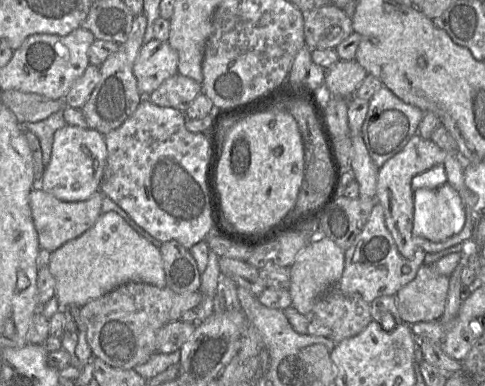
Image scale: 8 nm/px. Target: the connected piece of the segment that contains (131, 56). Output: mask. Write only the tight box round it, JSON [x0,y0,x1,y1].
[81,13,147,135]

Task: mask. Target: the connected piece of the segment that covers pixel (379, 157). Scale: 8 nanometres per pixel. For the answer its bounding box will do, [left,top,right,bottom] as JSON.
[361,85,424,168]

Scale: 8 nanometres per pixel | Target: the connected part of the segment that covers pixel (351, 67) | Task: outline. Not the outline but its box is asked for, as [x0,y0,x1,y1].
[324,59,367,98]

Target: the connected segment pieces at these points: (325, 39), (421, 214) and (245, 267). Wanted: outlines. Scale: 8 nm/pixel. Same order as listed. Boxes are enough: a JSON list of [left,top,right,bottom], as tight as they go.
[[303,4,352,49],[413,187,453,241],[219,257,267,296]]

